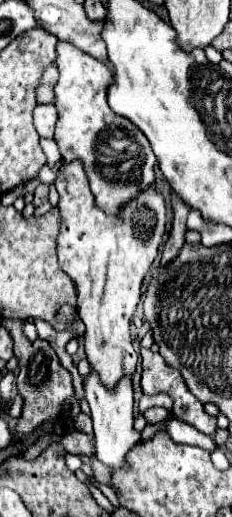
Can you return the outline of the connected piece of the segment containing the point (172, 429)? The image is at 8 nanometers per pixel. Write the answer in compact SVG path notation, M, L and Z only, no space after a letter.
M167 418L163 422L157 422L157 424L147 424L143 434L141 434L141 440L149 440L153 438L155 432L165 432L169 434L169 438L173 438L175 442L181 442L181 444L195 444L199 448L205 448L205 450L215 450L215 444L213 444L213 438L191 428L187 422L181 422L177 418Z

